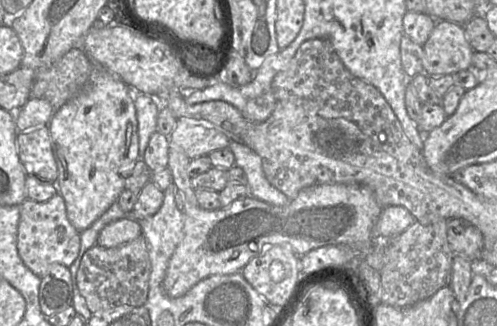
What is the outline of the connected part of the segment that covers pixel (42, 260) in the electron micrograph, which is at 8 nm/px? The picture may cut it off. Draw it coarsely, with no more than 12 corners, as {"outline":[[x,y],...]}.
{"outline":[[26,198],[17,249],[40,278],[79,258],[64,198]]}

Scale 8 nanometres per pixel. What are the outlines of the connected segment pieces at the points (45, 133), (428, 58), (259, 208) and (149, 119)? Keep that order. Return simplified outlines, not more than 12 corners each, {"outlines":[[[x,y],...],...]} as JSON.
{"outlines":[[[48,125],[18,132],[28,176],[56,182]],[[436,22],[422,48],[427,76],[470,69],[463,25]],[[191,159],[167,169],[184,215],[163,289],[185,295],[263,249],[366,247],[383,208],[367,186],[314,185],[285,206],[204,210]],[[155,95],[134,96],[139,159],[156,132],[160,101]]]}

